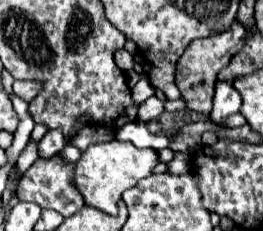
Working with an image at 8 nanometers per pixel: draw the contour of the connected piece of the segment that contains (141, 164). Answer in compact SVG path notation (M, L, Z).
M112 139L108 143L96 143L90 145L86 151L82 151L80 159L74 163L76 167L76 177L72 181L76 181L76 187L84 199L84 205L100 209L108 215L116 215L116 203L122 195L122 191L134 187L140 179L157 173L168 171L166 163L158 163L158 153L152 149L138 149L128 141L118 141Z

